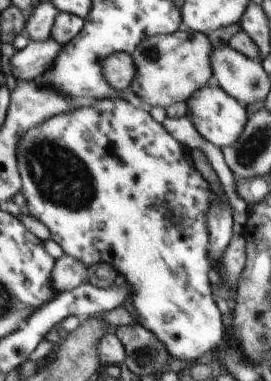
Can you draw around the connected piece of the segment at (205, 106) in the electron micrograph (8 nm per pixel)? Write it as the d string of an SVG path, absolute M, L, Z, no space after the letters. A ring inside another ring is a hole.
M212 81L196 90L187 100L189 118L196 130L218 148L232 146L242 134L249 114L233 96L230 96L221 86Z

